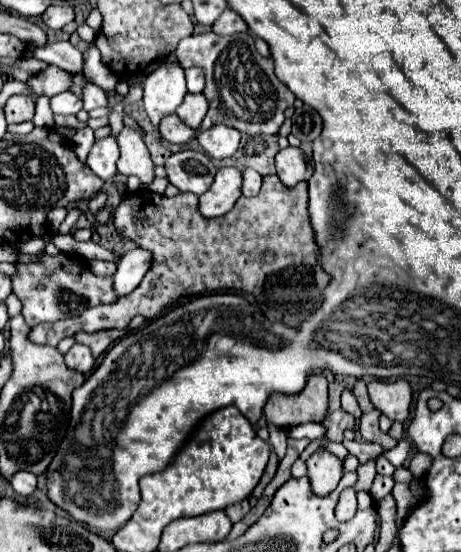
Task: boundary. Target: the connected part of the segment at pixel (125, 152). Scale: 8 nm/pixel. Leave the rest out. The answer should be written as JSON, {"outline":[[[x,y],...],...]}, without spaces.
{"outline":[[[125,126],[117,139],[120,148],[120,157],[116,164],[118,173],[125,176],[135,174],[141,180],[141,188],[149,188],[155,174],[153,174],[151,154],[141,138],[141,132]]]}

